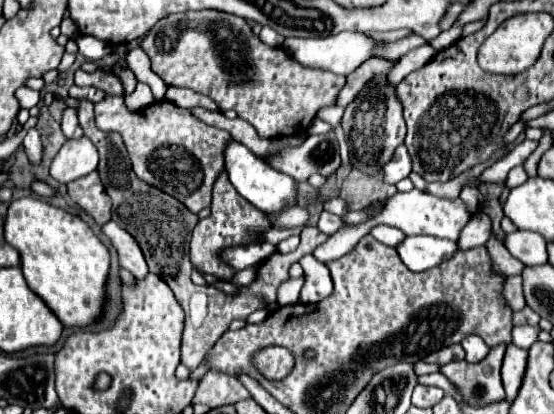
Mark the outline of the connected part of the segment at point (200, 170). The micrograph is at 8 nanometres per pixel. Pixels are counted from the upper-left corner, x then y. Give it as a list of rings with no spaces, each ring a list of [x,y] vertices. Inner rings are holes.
[[[105,96],[95,104],[95,122],[99,130],[119,132],[127,146],[135,174],[147,184],[167,192],[183,202],[193,214],[211,206],[211,190],[223,172],[223,150],[231,136],[225,130],[207,126],[173,102],[159,100],[139,112],[125,108],[123,96]]]

